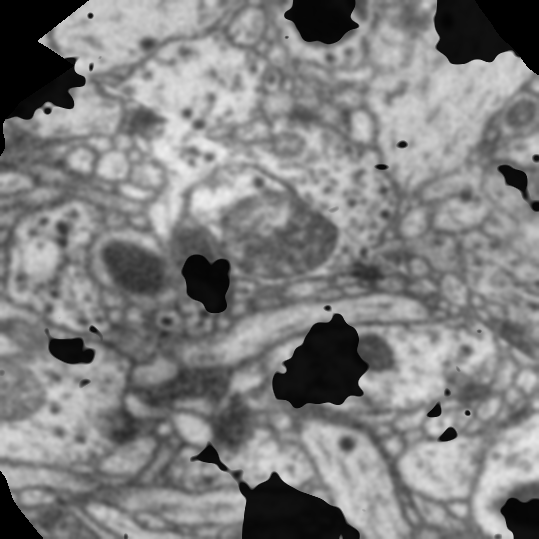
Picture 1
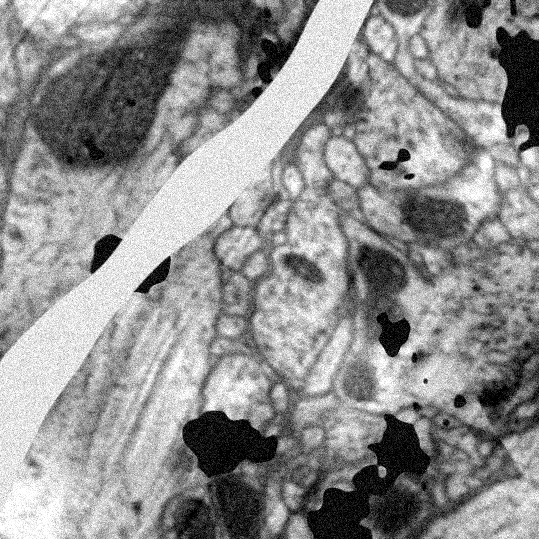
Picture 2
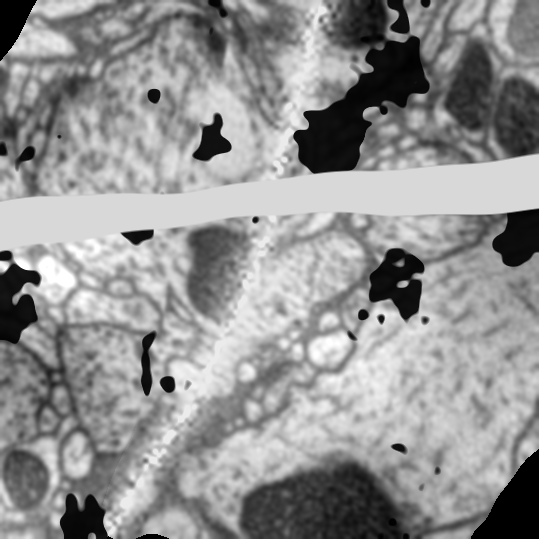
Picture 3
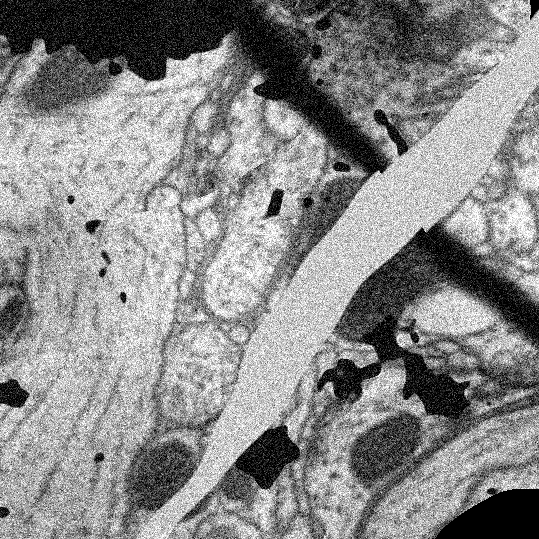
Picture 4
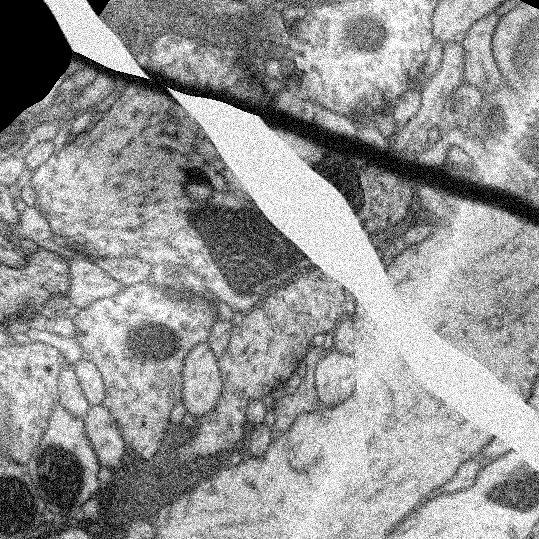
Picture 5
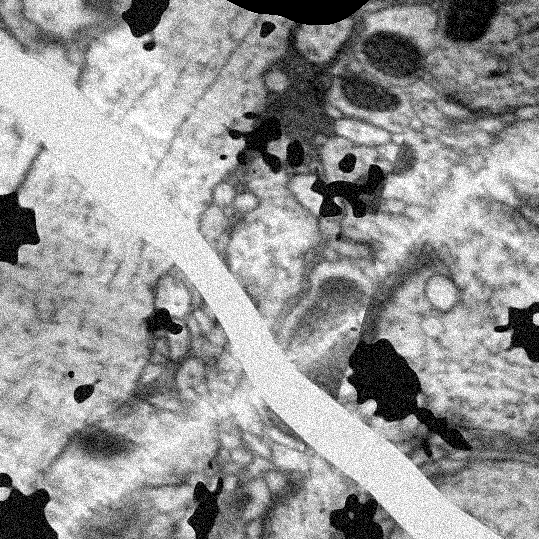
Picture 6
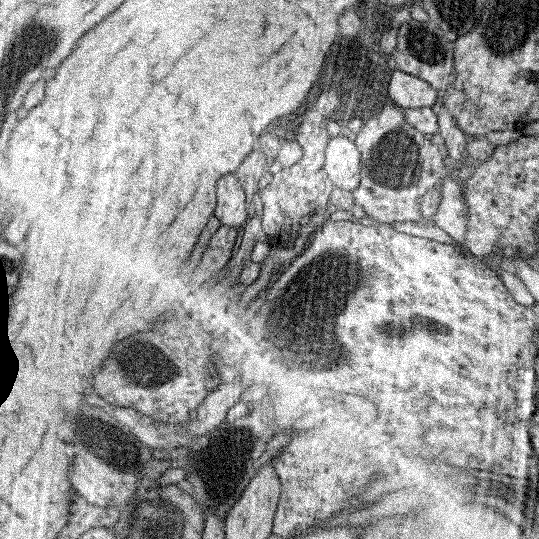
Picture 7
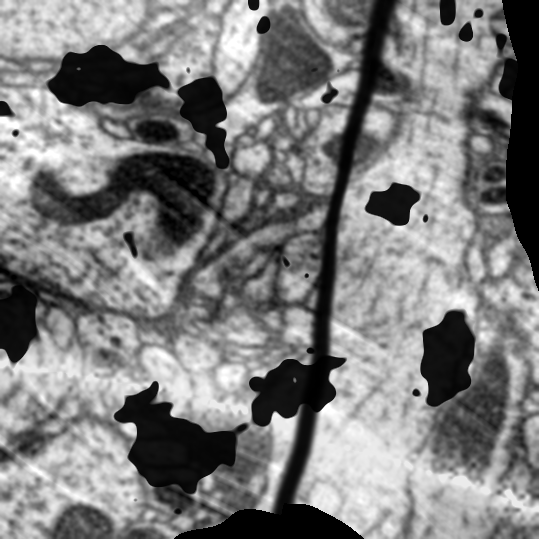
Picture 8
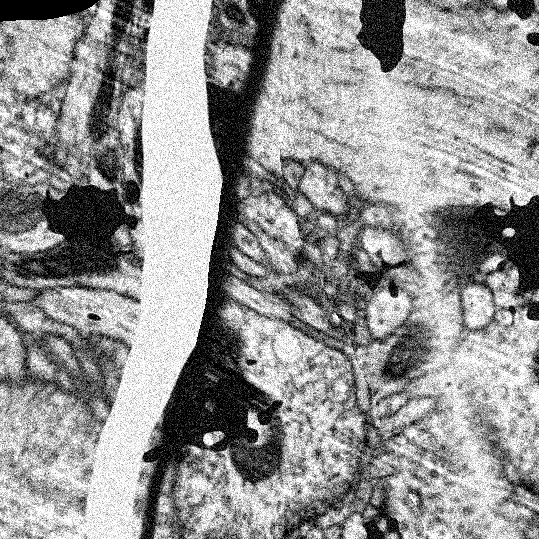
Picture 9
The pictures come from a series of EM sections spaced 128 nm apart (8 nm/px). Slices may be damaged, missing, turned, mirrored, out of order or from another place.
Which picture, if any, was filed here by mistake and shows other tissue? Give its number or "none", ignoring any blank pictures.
1

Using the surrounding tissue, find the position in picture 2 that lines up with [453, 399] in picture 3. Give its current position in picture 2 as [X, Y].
[66, 252]

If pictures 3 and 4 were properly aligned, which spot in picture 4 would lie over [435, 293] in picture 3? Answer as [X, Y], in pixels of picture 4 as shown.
[152, 303]

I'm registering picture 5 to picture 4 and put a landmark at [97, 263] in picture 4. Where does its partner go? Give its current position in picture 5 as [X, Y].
[519, 270]

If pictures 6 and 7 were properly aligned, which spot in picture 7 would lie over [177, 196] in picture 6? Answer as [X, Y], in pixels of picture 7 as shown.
[222, 129]

